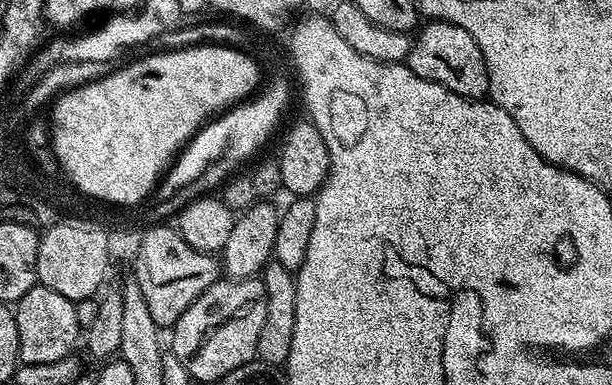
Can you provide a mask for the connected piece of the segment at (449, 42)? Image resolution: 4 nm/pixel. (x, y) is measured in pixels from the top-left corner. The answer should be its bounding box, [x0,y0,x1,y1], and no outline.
[407,20,488,100]

